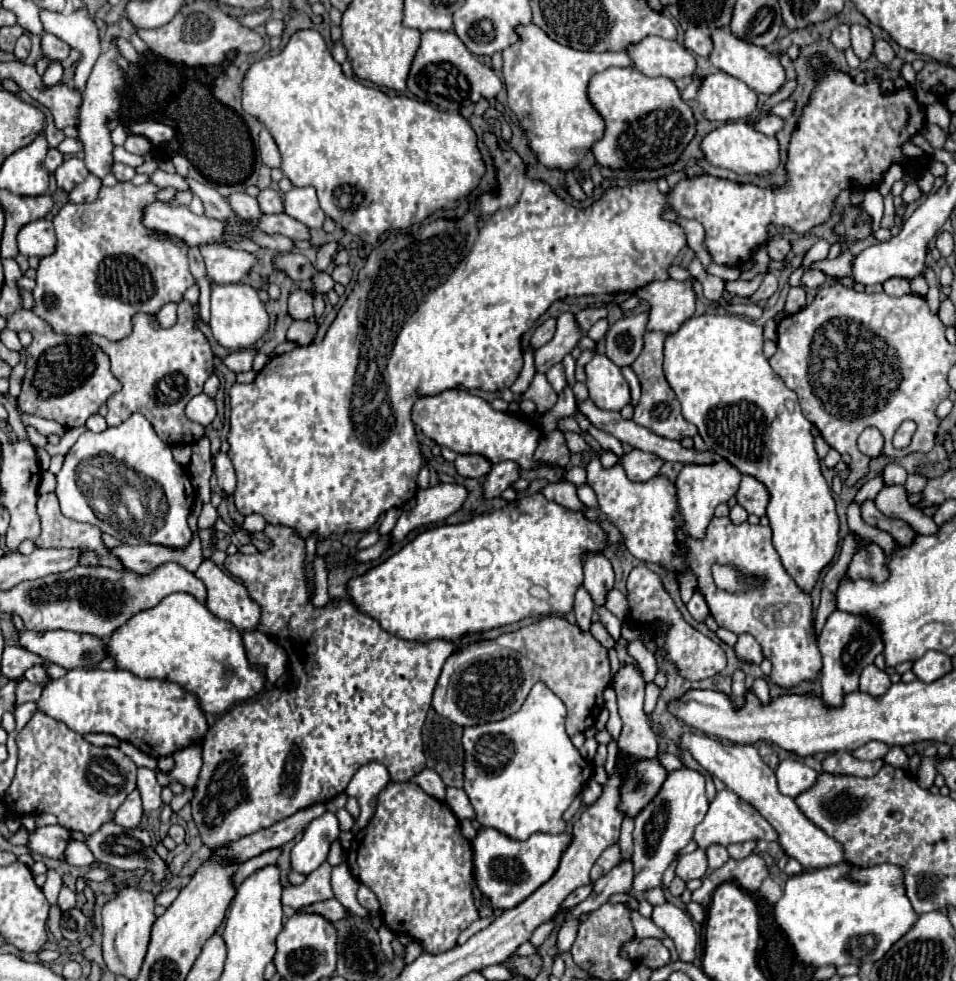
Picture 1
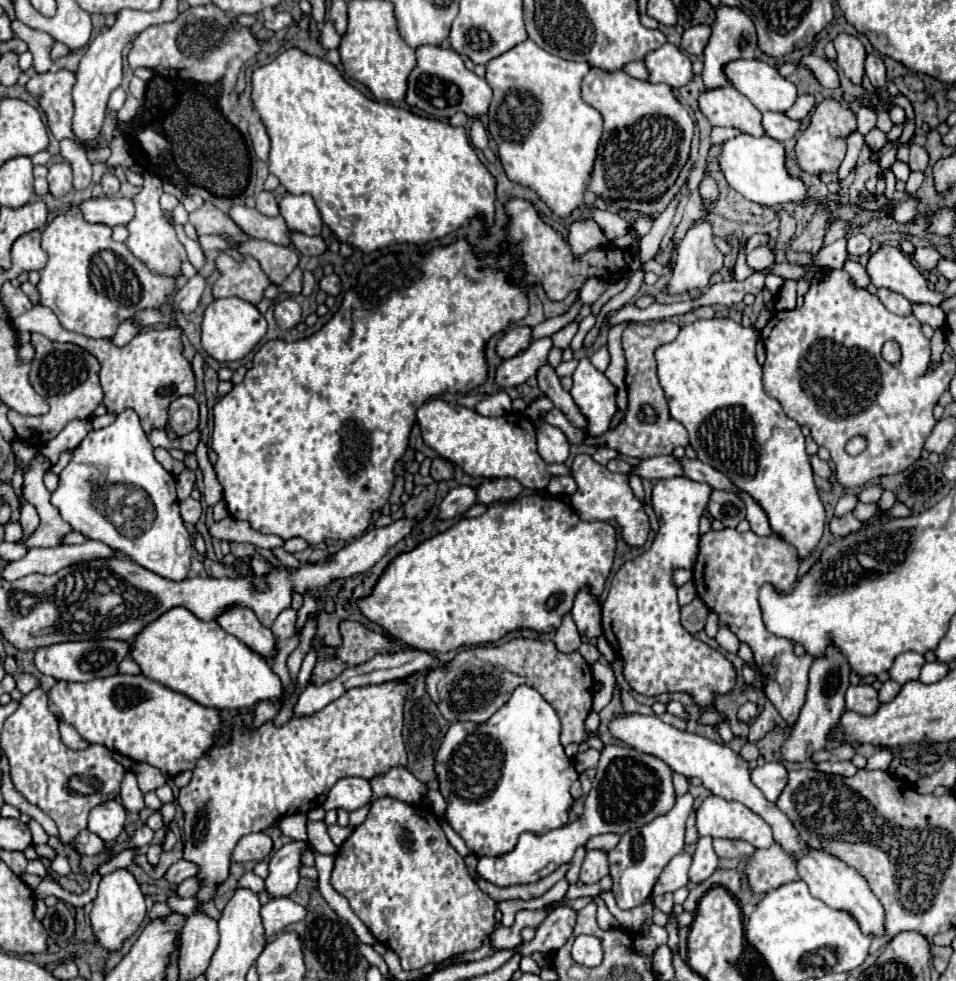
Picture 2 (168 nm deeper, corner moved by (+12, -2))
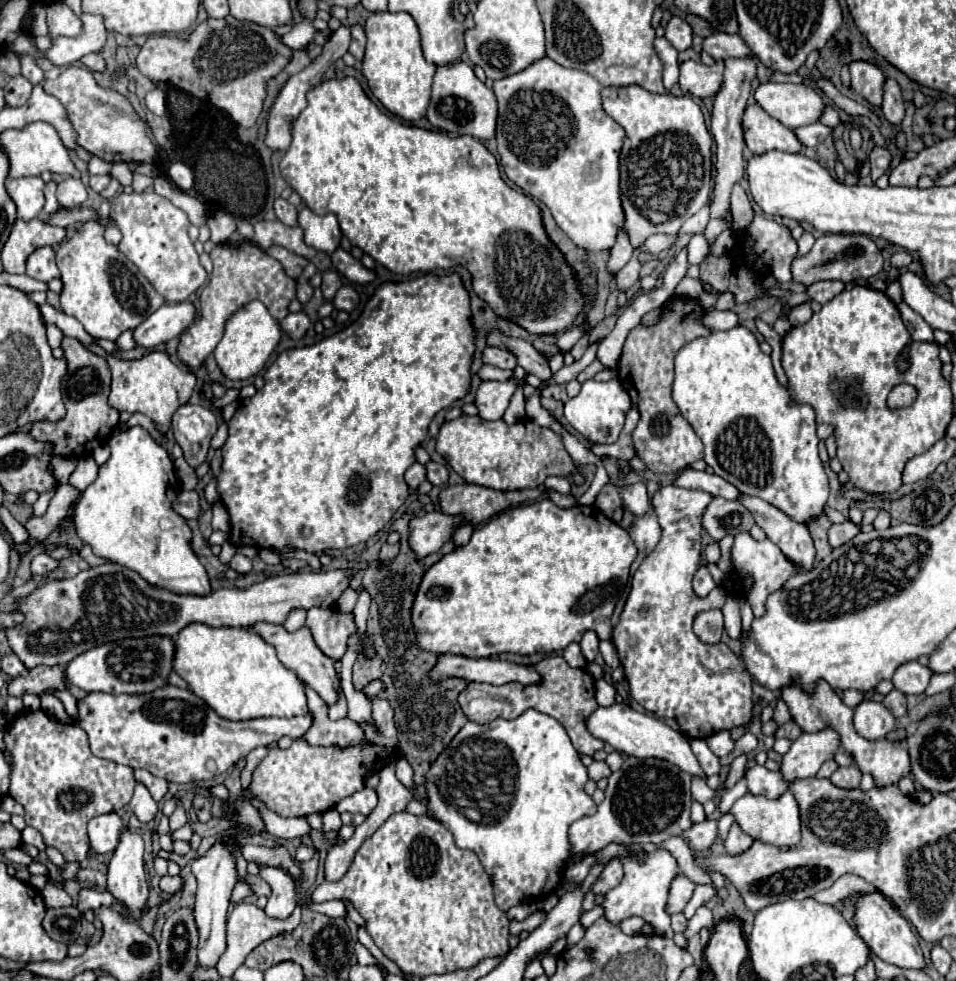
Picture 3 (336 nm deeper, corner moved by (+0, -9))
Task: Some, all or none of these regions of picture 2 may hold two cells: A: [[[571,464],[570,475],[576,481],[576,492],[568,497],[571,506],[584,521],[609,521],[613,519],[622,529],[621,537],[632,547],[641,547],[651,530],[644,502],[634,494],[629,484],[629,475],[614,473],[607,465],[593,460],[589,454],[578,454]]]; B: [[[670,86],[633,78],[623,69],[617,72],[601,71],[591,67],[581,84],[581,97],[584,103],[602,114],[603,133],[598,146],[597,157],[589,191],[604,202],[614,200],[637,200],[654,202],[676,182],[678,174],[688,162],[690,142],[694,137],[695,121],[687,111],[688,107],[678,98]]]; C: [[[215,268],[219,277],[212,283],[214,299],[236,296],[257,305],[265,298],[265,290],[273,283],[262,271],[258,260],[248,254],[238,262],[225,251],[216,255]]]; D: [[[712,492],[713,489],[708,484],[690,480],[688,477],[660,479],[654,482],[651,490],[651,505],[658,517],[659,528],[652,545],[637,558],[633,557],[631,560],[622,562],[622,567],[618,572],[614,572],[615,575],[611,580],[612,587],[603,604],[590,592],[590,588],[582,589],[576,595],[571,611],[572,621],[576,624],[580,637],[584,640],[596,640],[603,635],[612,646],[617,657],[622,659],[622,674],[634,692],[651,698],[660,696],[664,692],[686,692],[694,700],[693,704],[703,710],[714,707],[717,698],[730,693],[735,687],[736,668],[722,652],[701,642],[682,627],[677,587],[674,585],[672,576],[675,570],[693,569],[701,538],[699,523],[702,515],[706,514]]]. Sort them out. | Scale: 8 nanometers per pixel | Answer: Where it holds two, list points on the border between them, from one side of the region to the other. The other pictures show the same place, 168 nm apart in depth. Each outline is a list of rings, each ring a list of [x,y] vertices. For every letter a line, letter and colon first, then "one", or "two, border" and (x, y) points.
A: one
B: one
C: one
D: two, border (601, 604), (600, 623), (603, 634)

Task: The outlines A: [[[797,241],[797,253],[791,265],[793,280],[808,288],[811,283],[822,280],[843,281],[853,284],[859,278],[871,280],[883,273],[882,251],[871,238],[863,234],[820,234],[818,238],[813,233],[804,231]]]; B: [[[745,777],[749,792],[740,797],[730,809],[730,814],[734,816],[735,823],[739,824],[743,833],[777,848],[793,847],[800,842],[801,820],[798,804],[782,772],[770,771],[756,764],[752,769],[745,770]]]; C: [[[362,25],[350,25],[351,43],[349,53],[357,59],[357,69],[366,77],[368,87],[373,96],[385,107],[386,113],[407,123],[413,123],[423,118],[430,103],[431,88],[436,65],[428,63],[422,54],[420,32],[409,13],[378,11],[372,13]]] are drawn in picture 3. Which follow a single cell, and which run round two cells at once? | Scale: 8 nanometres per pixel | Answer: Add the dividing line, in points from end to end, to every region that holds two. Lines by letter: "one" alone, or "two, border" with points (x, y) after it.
A: two, border (815, 238), (809, 251), (795, 258)
B: two, border (789, 790), (786, 790), (776, 798), (768, 798), (749, 792)
C: two, border (364, 28), (366, 42), (359, 62)

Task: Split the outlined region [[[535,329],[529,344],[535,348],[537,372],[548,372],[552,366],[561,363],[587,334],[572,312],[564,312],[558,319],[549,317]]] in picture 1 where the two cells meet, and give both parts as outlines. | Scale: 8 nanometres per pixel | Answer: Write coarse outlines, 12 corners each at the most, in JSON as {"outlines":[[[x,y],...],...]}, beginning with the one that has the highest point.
{"outlines":[[[560,314],[552,340],[535,349],[536,371],[561,363],[586,334]],[[549,317],[535,329],[529,344],[538,349],[550,342],[557,319]]]}

